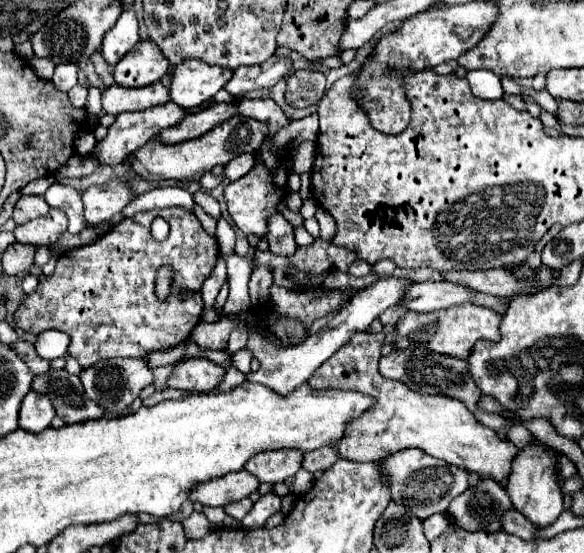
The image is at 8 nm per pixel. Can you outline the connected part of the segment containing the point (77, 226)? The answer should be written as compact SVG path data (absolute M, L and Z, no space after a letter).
M53 184L45 192L45 200L51 208L59 208L67 214L69 218L69 232L77 234L85 228L83 224L83 210L79 202L79 192L73 186L65 184Z

